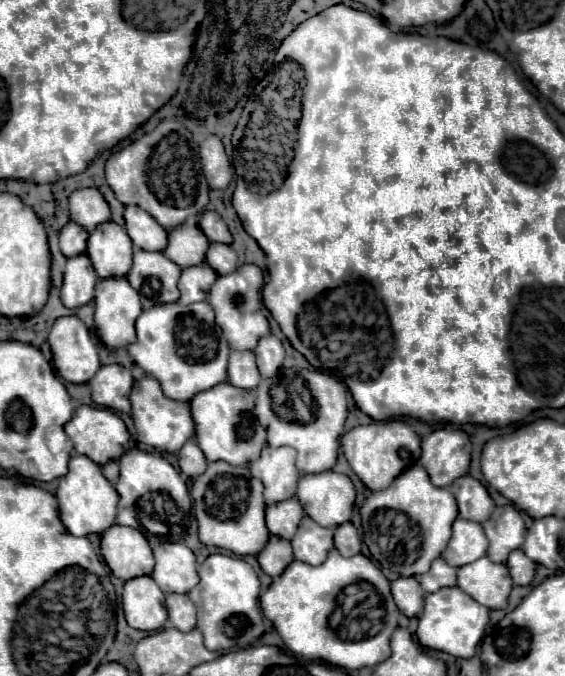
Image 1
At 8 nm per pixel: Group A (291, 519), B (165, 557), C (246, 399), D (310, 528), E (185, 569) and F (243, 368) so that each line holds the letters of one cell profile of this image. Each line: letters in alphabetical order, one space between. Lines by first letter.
A
B E
C
D
F

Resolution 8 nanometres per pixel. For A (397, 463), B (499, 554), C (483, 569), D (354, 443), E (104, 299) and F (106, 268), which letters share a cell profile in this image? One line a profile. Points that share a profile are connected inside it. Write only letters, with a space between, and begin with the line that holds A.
A D
B
C
E
F

